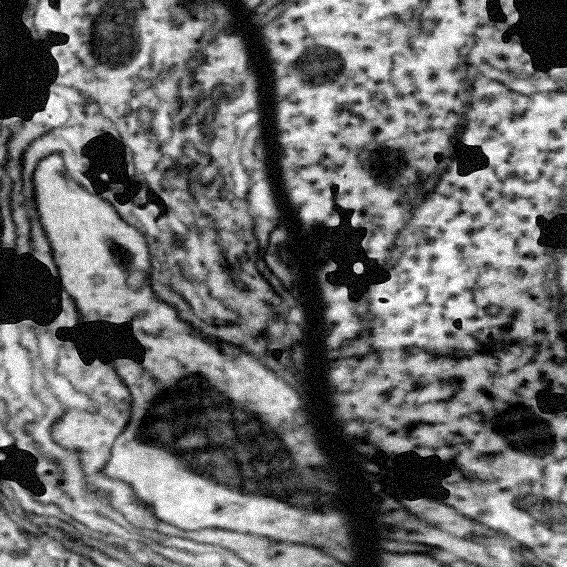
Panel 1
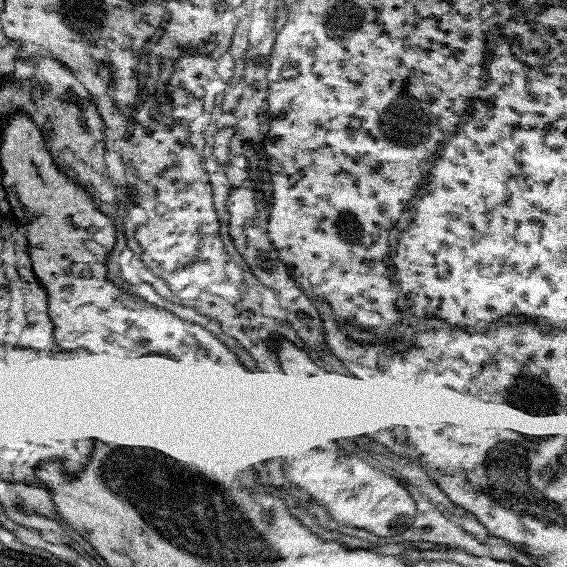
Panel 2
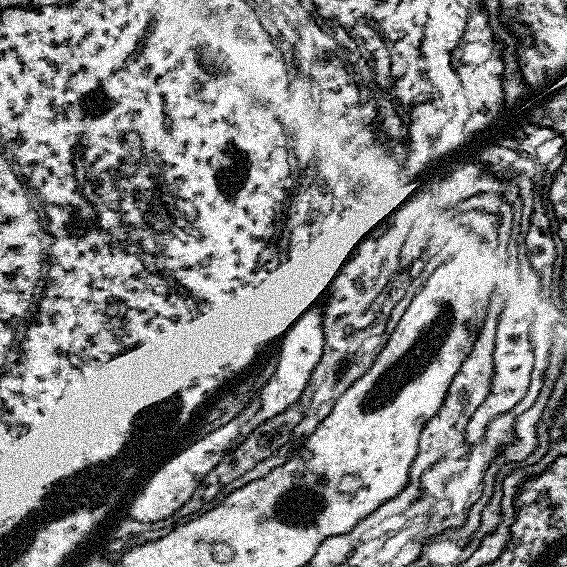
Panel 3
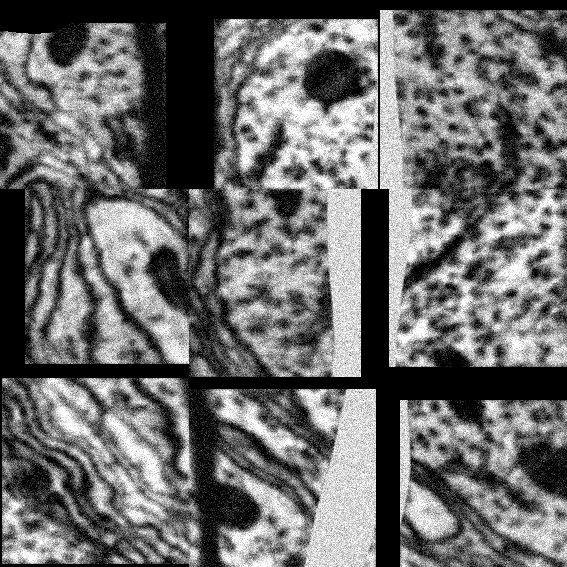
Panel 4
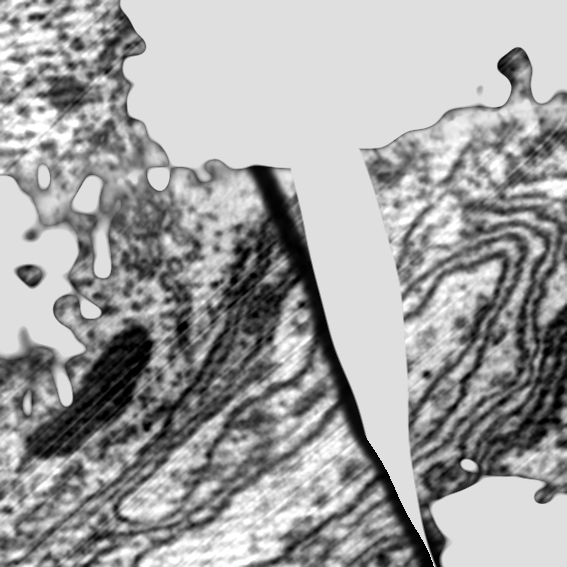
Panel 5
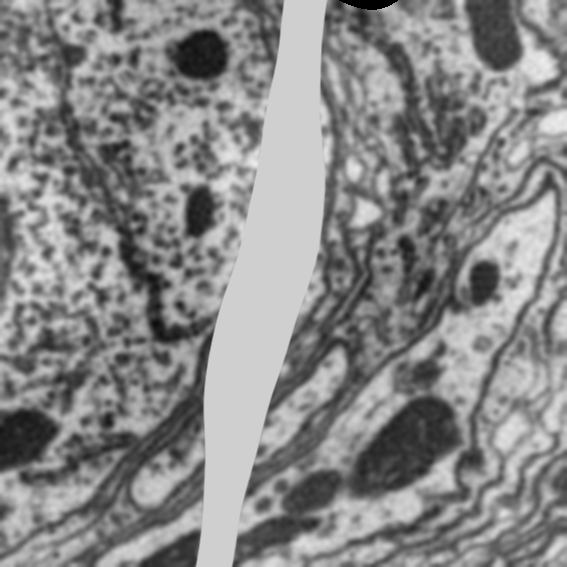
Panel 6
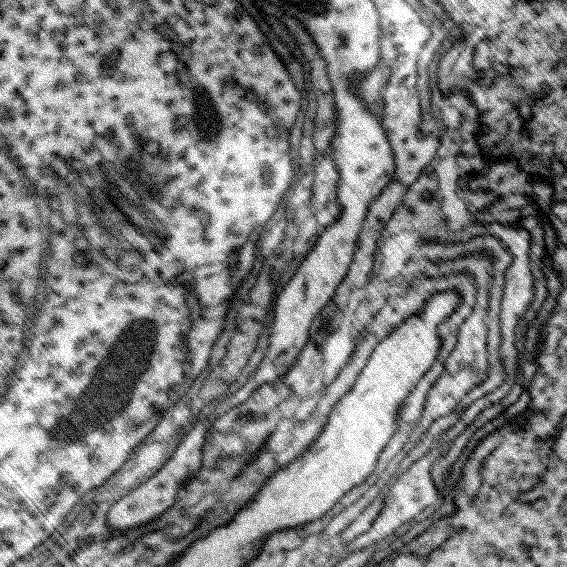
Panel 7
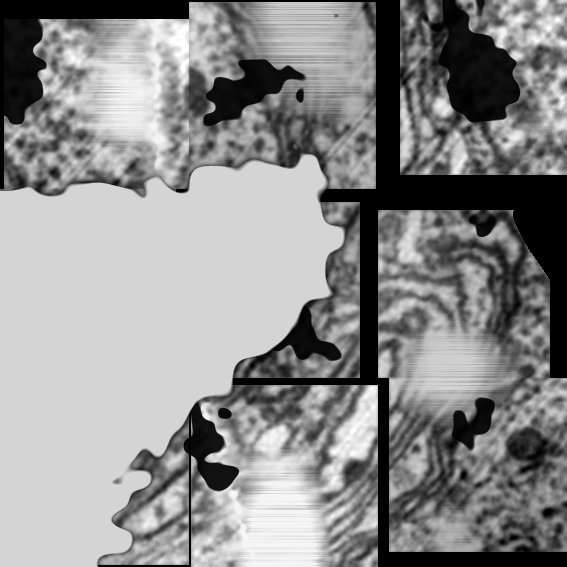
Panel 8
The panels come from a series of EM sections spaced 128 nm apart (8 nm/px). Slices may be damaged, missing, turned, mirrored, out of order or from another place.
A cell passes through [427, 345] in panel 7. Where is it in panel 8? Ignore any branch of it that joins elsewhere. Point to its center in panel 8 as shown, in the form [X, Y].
[355, 436]

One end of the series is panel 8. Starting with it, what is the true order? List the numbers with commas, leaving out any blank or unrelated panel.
8, 7, 5, 3, 4, 6, 1, 2

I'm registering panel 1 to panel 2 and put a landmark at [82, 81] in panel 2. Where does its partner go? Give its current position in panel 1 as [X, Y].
[104, 115]

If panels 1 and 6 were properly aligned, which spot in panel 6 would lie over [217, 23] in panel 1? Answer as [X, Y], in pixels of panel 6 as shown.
[404, 34]

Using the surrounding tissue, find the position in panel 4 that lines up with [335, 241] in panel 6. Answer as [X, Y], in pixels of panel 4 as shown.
[203, 237]

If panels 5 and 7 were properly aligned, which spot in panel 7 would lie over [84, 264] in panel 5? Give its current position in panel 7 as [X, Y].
[68, 270]

